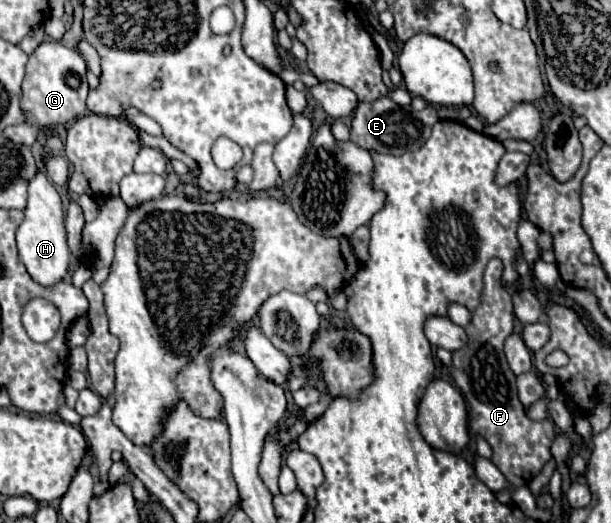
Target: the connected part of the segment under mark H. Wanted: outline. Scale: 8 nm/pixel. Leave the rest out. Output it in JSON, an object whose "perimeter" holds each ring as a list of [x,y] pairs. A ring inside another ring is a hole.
{"perimeter":[[[41,169],[27,183],[27,193],[29,193],[29,203],[25,207],[23,223],[17,229],[19,259],[37,283],[49,287],[67,275],[69,259],[71,259],[71,251],[67,247],[67,231],[65,231],[61,197],[59,197],[55,185],[47,179],[45,171],[41,171]]]}

